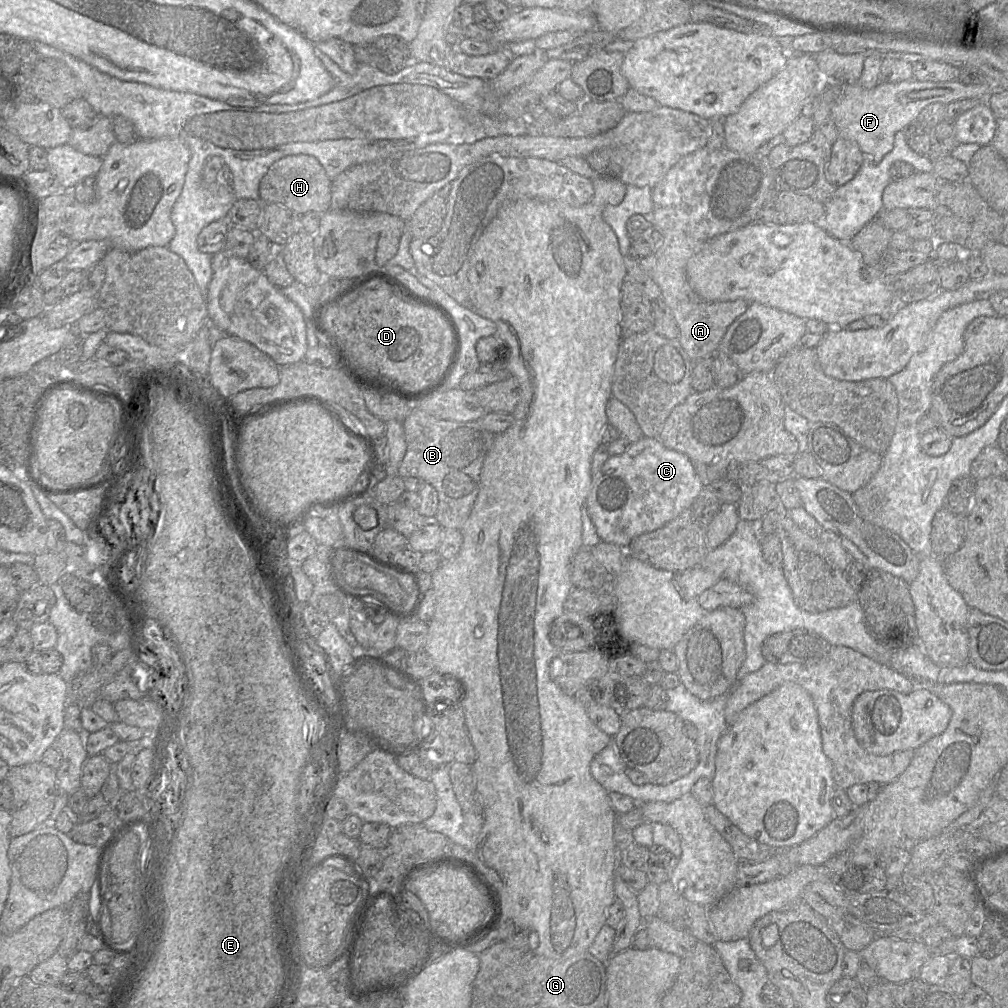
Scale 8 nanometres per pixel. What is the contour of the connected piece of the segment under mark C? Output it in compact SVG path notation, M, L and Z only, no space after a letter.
M644 436L631 443L623 454L610 456L606 460L601 470L594 475L585 506L601 541L627 549L634 538L663 527L684 510L691 509L702 490L703 482L686 455L666 448L658 438Z

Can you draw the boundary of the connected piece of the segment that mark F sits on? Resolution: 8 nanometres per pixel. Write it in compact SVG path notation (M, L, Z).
M985 77L985 82L978 85L964 85L957 80L944 82L918 81L910 79L899 83L879 83L872 89L865 89L859 83L842 85L841 95L832 108L832 117L836 125L839 138L857 143L863 154L873 157L879 163L883 157L894 147L895 134L905 130L910 124L916 122L919 113L929 104L942 103L945 105L961 99L985 100L996 90L1003 90L993 85Z

